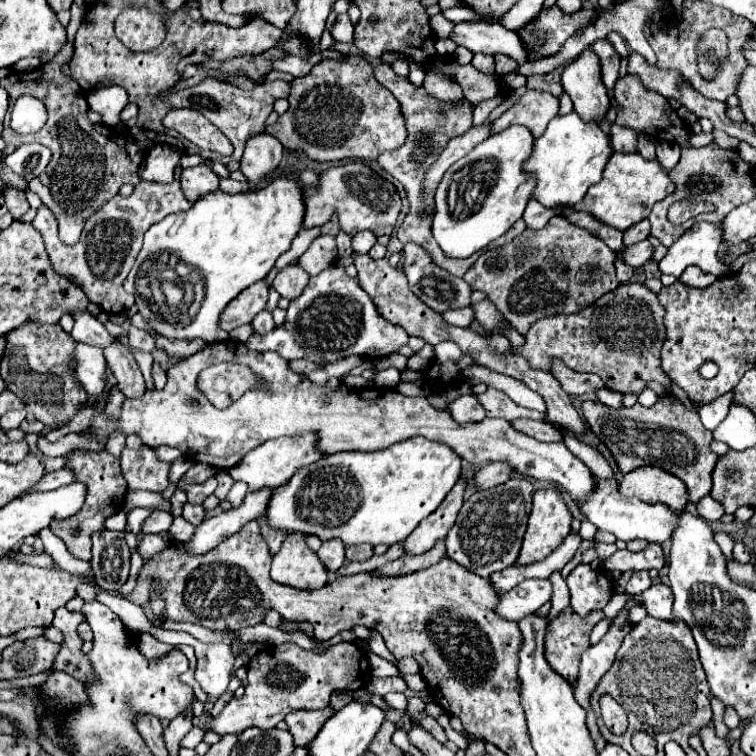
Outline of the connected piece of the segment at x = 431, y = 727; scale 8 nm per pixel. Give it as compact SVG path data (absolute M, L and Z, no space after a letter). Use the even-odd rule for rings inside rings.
M426 716L426 718L418 720L418 722L420 722L420 724L422 724L422 726L424 726L424 728L426 728L426 730L428 730L436 740L438 740L438 742L442 742L442 744L444 744L444 742L448 740L448 736L446 736L444 728L442 728L442 726L432 718L432 716Z

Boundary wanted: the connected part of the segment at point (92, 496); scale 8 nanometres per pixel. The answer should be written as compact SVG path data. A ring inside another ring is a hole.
M70 452L68 454L68 468L76 472L76 480L84 482L88 486L88 496L84 502L84 508L70 520L66 522L52 522L52 530L62 530L64 534L58 534L68 552L80 560L90 560L92 558L92 534L104 530L104 520L122 510L124 506L124 496L126 496L126 482L120 470L120 460L114 458L110 452L106 454L96 454L96 452Z

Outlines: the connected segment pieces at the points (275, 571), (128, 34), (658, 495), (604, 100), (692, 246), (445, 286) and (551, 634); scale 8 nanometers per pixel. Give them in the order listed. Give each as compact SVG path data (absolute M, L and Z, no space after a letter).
M292 532L282 542L280 552L272 560L270 576L274 582L302 590L322 588L328 582L328 568L322 566L318 554L306 544L306 536Z
M124 10L116 18L116 36L134 52L146 52L156 48L164 40L166 28L158 14L148 10Z
M642 466L624 476L620 482L622 496L636 496L642 502L662 502L674 510L684 510L688 504L688 490L680 478L656 466Z
M588 46L584 52L564 68L562 86L574 102L574 110L584 120L602 118L610 106L608 90L600 78L600 58Z
M696 222L690 230L686 230L666 252L666 256L660 260L662 274L672 274L680 278L686 266L700 266L704 272L714 276L726 276L730 274L728 266L720 263L716 254L718 246L722 244L724 236L722 224L710 224L710 222Z
M406 242L402 248L402 256L404 256L404 264L402 264L402 272L408 278L410 290L432 310L436 312L444 312L450 308L464 308L470 306L470 294L472 288L462 280L456 278L452 274L448 274L446 270L440 270L440 266L436 266L436 262L432 262L432 258L428 258L428 252L422 246L416 246L412 242Z
M568 606L550 622L550 628L544 640L546 660L570 684L574 684L578 678L580 654L590 646L590 640L588 640L590 630L602 618L604 618L602 610L594 610L588 616L580 618Z

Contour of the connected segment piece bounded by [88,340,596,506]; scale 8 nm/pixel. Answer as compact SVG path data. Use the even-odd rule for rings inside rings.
M234 340L212 344L206 350L196 352L190 358L172 366L172 370L168 370L168 384L162 390L146 392L138 400L124 400L118 418L110 418L104 408L94 412L88 428L90 434L108 440L110 434L116 430L124 432L126 436L140 436L140 440L150 448L156 448L160 444L178 448L192 462L204 462L214 468L236 466L250 450L270 438L296 436L308 430L314 430L318 434L318 448L324 454L356 450L374 452L412 436L424 436L448 444L464 460L476 466L482 466L484 462L488 464L496 460L506 460L522 476L556 482L578 506L590 498L592 490L596 490L594 472L582 460L578 460L564 444L546 444L528 438L526 434L520 434L520 430L512 428L508 420L484 418L482 422L458 424L446 410L434 408L424 396L410 398L400 394L396 388L320 388L314 386L306 376L292 374L288 370L288 362L276 352L254 352ZM218 362L236 362L250 366L252 372L260 374L262 386L244 392L242 398L238 398L224 410L214 408L210 400L200 394L196 380L204 368Z

